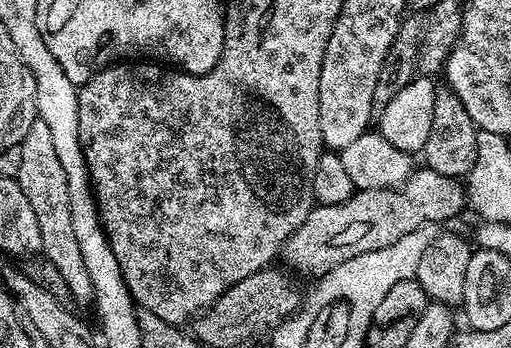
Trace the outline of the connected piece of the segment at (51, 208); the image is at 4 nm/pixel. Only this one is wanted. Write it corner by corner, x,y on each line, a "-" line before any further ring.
36,117
33,124
29,124
29,132
25,132
23,141
19,143
21,148
21,168
17,181
21,192
29,199
29,204
33,208
33,213
37,215
37,228
41,228
41,253
53,264
57,264
57,272
69,284
69,292
72,299
77,303
90,303
94,299
93,279
89,276
89,268
85,268
85,260
81,256
81,244
77,244
77,236
73,233
73,212
69,208
69,184
65,184
65,171
61,169
61,160
57,157
57,151
53,145
53,139
45,120

